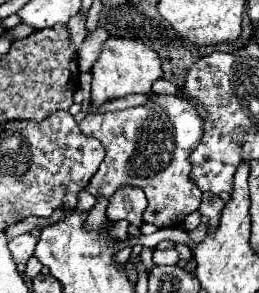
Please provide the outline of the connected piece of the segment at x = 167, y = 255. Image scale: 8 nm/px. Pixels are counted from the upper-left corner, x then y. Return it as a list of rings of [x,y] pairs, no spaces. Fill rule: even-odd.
[[[172,248],[172,250],[154,250],[154,264],[158,266],[172,266],[178,262],[178,252]]]

